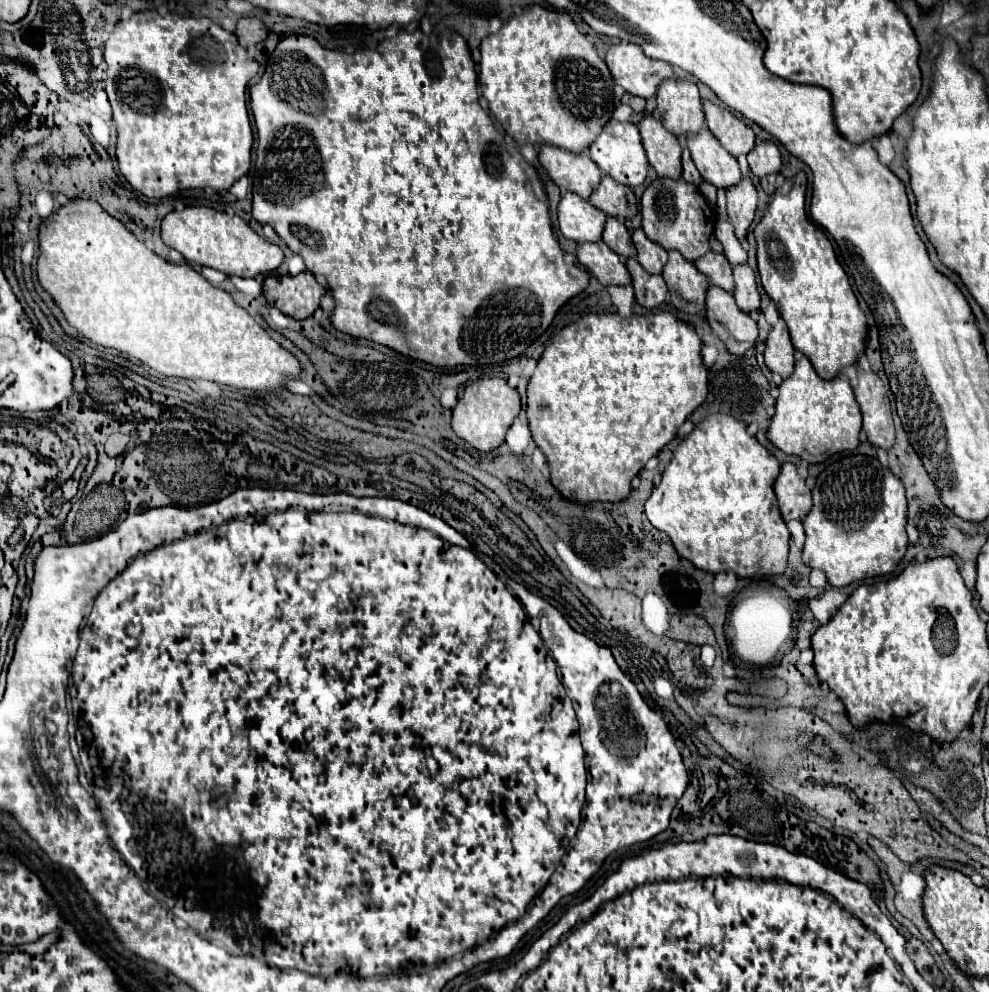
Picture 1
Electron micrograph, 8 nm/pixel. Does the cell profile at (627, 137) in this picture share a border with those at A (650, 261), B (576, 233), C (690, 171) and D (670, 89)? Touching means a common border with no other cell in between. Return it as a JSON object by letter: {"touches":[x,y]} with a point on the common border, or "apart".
{"A":"apart","B":"apart","C":"apart","D":"apart"}

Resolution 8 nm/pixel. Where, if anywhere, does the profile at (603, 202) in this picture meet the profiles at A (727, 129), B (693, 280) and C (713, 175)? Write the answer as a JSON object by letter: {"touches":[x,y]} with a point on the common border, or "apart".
{"A":"apart","B":"apart","C":"apart"}

